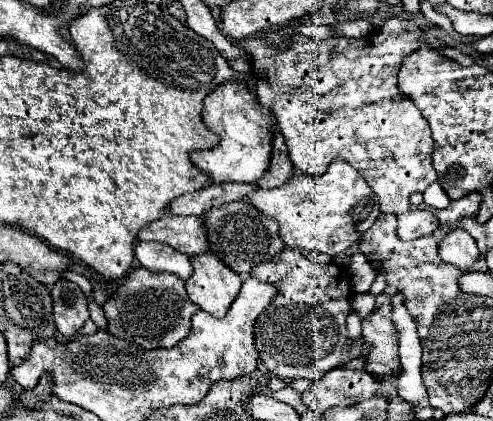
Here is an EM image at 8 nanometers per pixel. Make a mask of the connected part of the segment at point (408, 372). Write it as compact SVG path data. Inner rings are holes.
M395 295L393 303L393 323L399 333L399 385L397 393L409 403L429 403L427 389L421 381L421 343L415 329L415 321L403 307L403 295Z

